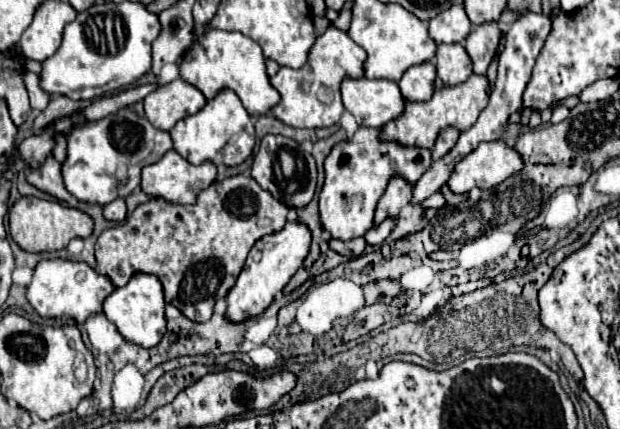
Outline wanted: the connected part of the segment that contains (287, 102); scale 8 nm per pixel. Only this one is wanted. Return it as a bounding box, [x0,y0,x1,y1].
[271,27,367,127]

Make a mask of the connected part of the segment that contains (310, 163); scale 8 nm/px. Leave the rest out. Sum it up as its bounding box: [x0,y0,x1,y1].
[251,135,317,207]

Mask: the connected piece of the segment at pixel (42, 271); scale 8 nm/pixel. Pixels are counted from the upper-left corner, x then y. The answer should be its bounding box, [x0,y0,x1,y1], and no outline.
[27,259,115,323]

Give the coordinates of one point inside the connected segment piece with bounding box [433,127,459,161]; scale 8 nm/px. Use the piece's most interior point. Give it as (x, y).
(445, 141)

